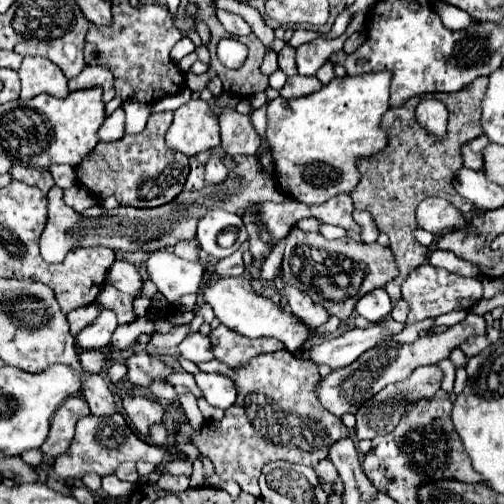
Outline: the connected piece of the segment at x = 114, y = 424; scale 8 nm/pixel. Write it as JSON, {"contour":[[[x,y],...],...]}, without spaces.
{"contour":[[[119,411],[113,413],[113,415],[107,415],[107,417],[87,415],[87,417],[79,419],[79,423],[75,427],[75,437],[71,441],[71,447],[55,459],[53,471],[55,471],[57,477],[61,477],[65,481],[81,479],[87,473],[97,473],[97,475],[105,477],[105,475],[115,473],[115,469],[125,461],[149,461],[149,463],[157,465],[165,459],[165,455],[167,455],[167,449],[141,441],[129,429],[129,425],[125,423],[125,419]]]}

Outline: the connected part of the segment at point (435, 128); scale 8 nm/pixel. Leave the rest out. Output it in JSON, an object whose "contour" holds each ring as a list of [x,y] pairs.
{"contour":[[[423,99],[417,105],[417,123],[431,135],[431,137],[445,137],[447,133],[447,109],[437,99]]]}

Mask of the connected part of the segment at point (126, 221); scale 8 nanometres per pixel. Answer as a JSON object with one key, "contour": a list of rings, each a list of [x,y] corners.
{"contour":[[[235,155],[235,167],[229,171],[225,181],[217,185],[205,185],[201,191],[187,191],[183,189],[173,201],[155,207],[155,209],[135,209],[135,207],[115,207],[105,209],[101,205],[93,205],[83,213],[67,207],[63,201],[63,189],[53,187],[47,195],[47,223],[43,235],[39,239],[41,257],[47,263],[61,263],[65,255],[75,247],[91,247],[91,245],[105,245],[109,249],[123,249],[123,251],[155,251],[175,245],[183,239],[193,239],[197,233],[199,219],[213,211],[233,211],[247,209],[255,203],[283,203],[289,199],[279,183],[269,177],[255,155]]]}

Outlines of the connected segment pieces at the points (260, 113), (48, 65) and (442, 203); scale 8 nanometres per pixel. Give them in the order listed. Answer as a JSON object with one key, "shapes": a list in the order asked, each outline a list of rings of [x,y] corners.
{"shapes":[[[[265,103],[263,107],[259,107],[259,109],[255,109],[251,119],[253,119],[253,123],[255,123],[255,129],[257,129],[259,135],[261,135],[261,141],[263,141],[263,131],[265,131],[265,125],[267,125],[267,103]]],[[[23,57],[19,67],[21,99],[33,99],[35,95],[47,93],[53,97],[67,97],[67,79],[59,67],[45,57]]],[[[429,197],[417,207],[417,225],[429,233],[439,235],[441,231],[467,227],[467,221],[447,199]]]]}

